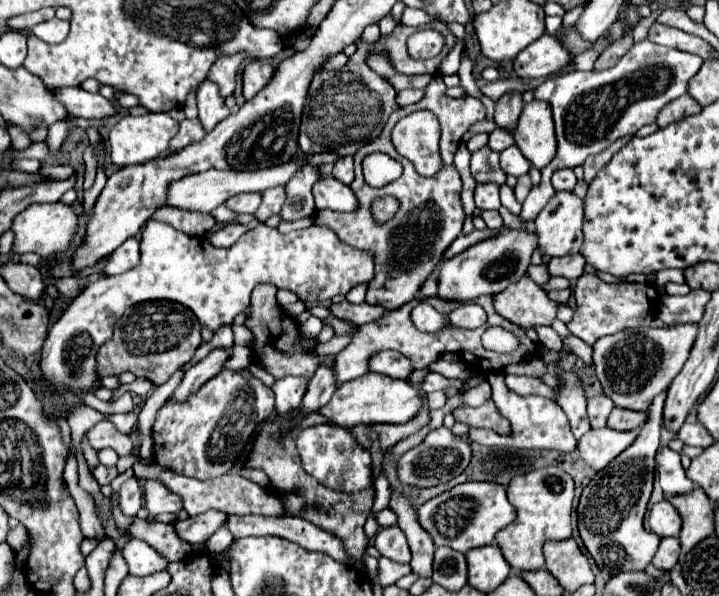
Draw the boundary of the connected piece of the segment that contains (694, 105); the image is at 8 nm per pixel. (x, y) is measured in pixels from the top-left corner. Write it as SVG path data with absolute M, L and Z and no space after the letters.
M684 95L684 97L678 97L674 101L670 101L662 111L660 111L660 117L658 117L658 127L666 127L686 115L696 115L700 113L700 105L696 99L692 99L690 95Z

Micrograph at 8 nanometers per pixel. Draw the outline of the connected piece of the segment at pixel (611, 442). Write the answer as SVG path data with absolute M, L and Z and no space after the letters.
M610 427L602 429L590 429L580 441L578 441L578 451L580 457L592 465L596 471L604 469L618 453L622 453L628 445L634 443L638 437L640 427L632 431L616 431Z

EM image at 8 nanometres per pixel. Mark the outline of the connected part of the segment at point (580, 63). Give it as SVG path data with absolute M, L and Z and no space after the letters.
M600 37L594 49L590 49L590 51L586 51L586 53L574 57L574 65L576 65L576 69L578 69L578 71L590 71L590 69L594 67L594 61L598 59L598 55L604 51L606 45L608 45L608 39L606 39L606 37Z

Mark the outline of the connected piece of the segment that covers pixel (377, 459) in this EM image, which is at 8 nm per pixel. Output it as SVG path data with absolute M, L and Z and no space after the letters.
M424 409L418 417L414 417L404 425L358 425L352 427L352 433L356 433L360 445L372 451L372 467L374 467L374 475L378 475L384 451L388 447L394 447L400 439L416 433L426 423L428 423L428 415Z

